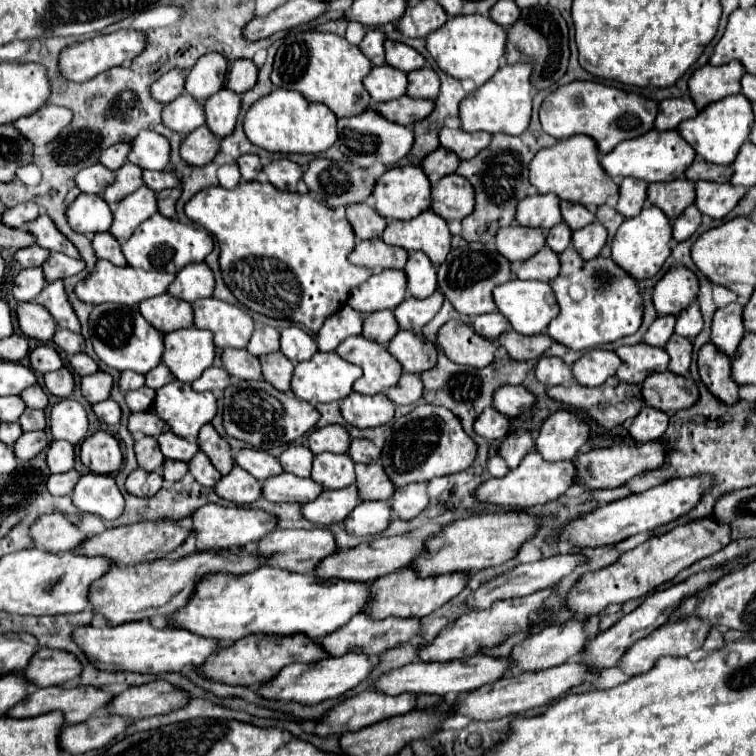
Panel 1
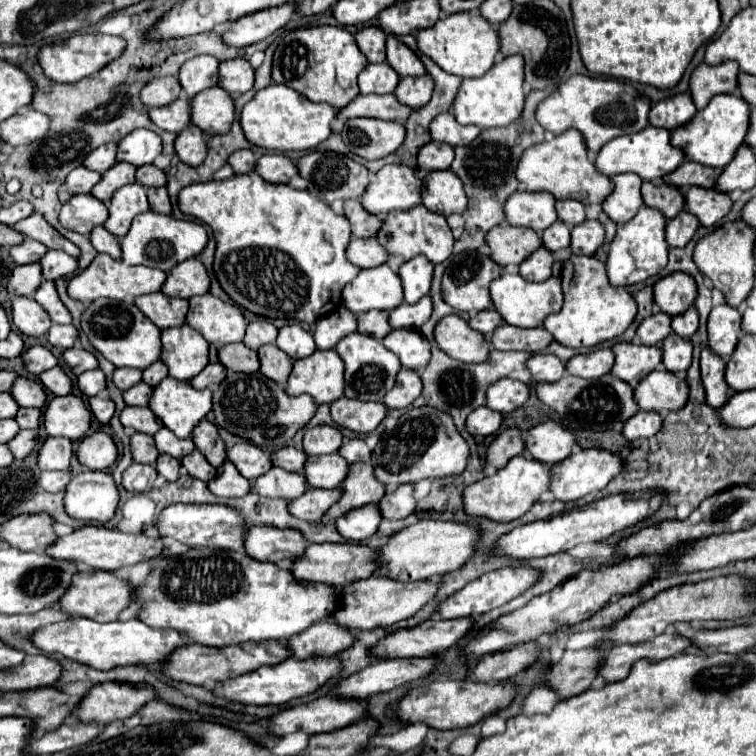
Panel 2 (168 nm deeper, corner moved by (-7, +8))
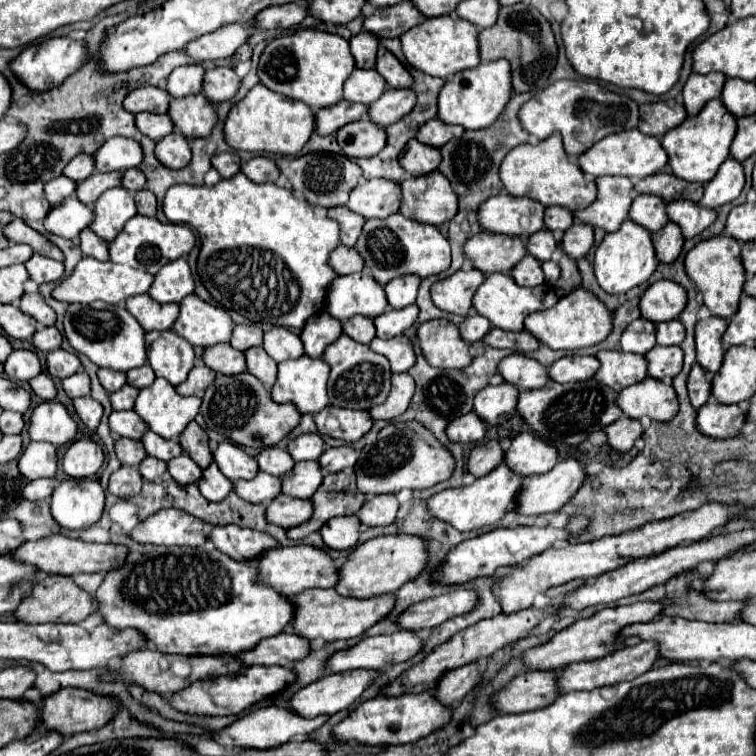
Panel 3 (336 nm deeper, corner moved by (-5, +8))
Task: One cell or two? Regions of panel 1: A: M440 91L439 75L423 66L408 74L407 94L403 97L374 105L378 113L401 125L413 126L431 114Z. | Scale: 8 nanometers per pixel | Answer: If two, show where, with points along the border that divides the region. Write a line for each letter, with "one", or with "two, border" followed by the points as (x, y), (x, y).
A: two, border (405, 94), (413, 97), (435, 99)

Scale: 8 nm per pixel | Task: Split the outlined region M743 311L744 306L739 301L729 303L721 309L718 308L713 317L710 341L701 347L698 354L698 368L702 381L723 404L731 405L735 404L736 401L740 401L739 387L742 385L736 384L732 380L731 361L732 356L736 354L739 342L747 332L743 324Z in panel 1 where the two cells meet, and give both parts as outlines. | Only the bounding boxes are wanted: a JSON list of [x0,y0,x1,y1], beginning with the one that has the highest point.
[[710,301,747,356],[698,341,739,404]]

